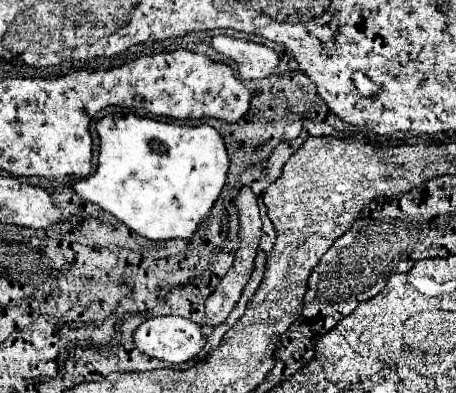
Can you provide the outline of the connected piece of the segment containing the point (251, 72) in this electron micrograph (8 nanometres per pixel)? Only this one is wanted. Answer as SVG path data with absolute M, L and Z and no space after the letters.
M214 36L212 48L228 58L232 58L238 66L242 78L268 78L278 68L278 52L248 40L238 40L232 36Z

